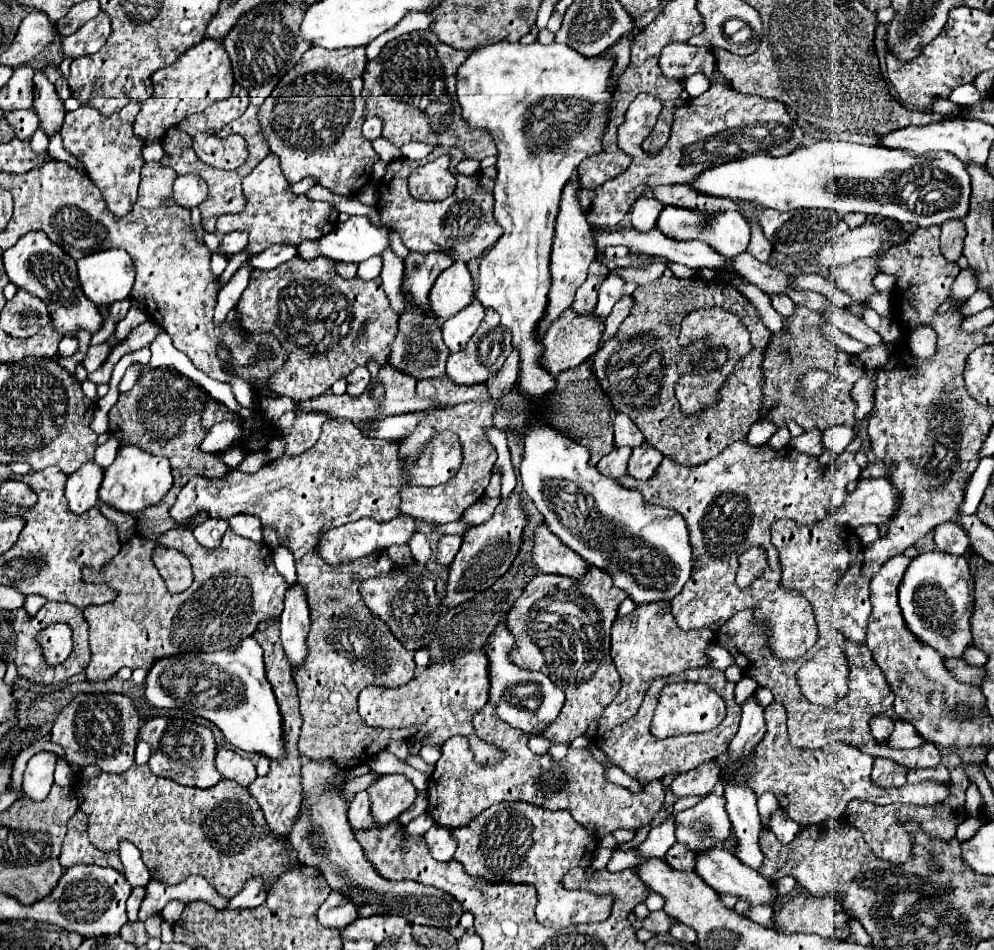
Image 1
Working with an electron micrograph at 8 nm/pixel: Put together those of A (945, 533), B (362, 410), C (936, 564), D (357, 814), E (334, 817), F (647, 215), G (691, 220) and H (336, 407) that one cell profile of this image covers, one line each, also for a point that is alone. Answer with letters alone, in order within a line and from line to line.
A
B H
C
D
E
F
G

